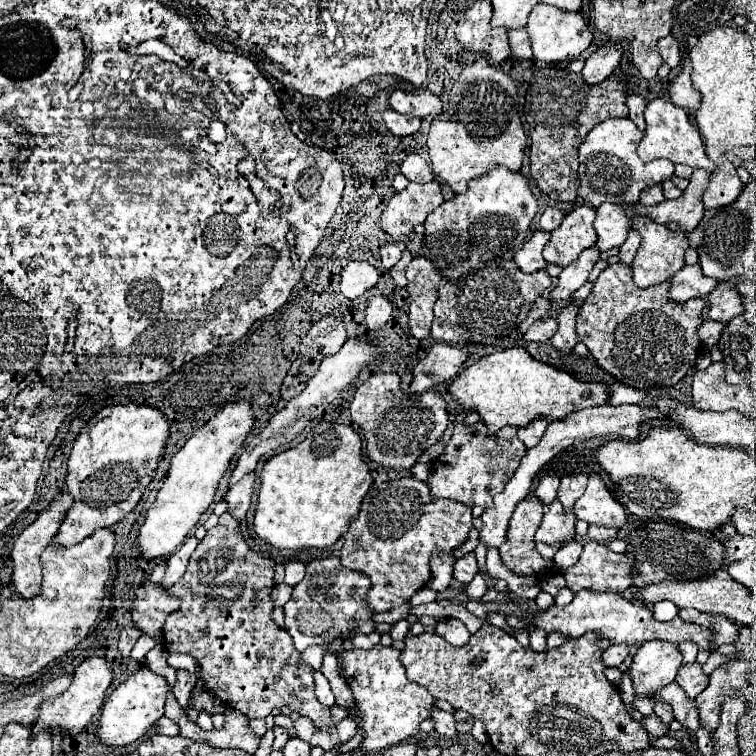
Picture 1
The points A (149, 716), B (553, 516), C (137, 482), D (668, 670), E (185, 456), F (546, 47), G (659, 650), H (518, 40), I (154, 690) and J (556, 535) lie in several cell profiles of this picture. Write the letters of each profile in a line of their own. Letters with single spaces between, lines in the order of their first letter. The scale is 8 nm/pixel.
A I
B J
C
D G
E
F
H

